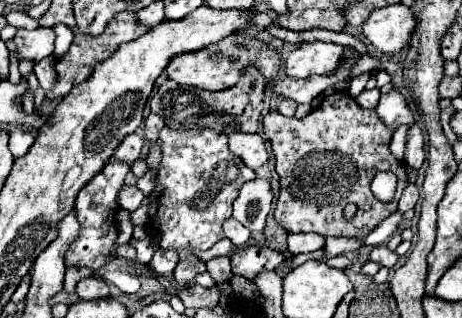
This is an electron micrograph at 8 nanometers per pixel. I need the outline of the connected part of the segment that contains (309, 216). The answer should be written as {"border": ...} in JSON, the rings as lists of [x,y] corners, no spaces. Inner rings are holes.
{"border":[[[336,91],[324,97],[322,103],[302,119],[284,117],[278,111],[268,111],[262,117],[262,131],[272,143],[272,153],[276,157],[276,173],[280,175],[280,197],[274,217],[278,225],[282,225],[288,233],[312,231],[322,237],[366,237],[382,219],[396,213],[400,195],[408,185],[408,175],[404,163],[396,159],[388,147],[394,129],[382,125],[382,119],[376,117],[374,111],[362,109],[348,93]],[[378,171],[392,171],[398,177],[396,197],[390,203],[380,203],[370,191],[370,183]],[[348,203],[356,203],[358,207],[352,219],[344,217],[344,207]]]}

